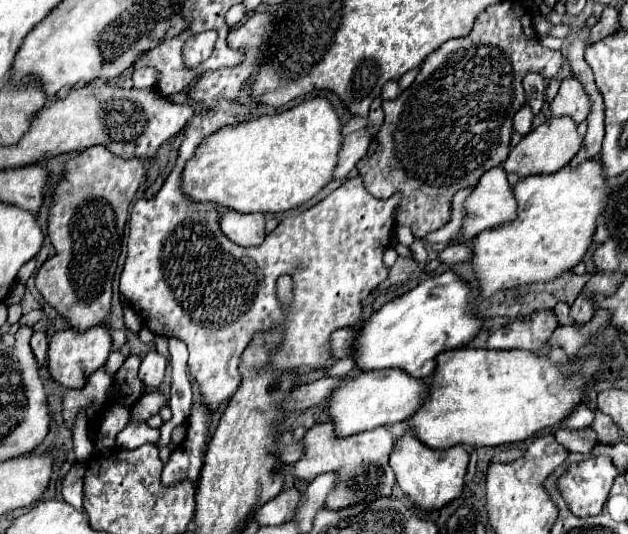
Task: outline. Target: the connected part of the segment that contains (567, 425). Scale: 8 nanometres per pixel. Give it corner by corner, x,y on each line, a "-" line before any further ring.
579,403
557,429
587,429
591,421
593,421
593,411
585,403

